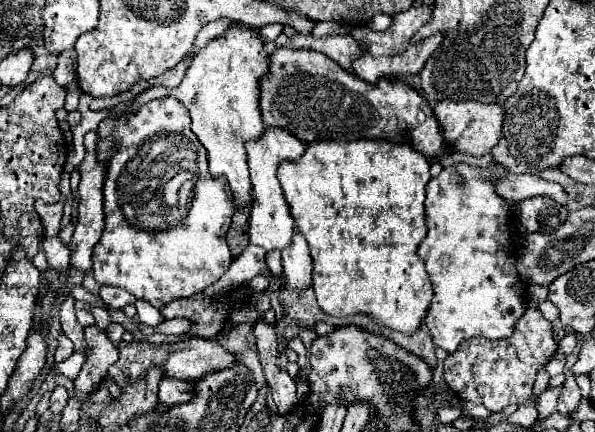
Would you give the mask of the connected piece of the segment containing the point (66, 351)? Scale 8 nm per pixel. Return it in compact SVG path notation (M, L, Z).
M61 334L61 336L59 336L59 346L57 346L57 350L55 350L55 362L67 360L71 354L73 354L73 342L71 342L65 334Z

